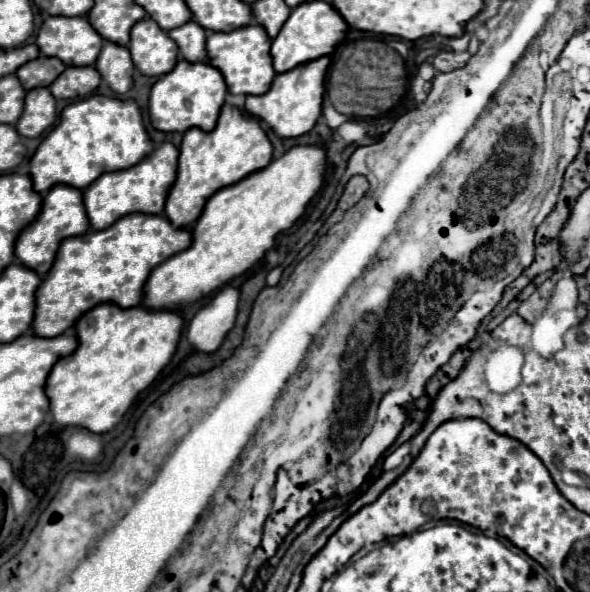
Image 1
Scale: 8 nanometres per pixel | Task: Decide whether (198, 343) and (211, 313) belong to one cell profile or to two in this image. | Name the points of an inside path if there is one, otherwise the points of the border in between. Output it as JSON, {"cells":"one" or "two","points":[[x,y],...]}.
{"cells":"one","points":[[209,329]]}

